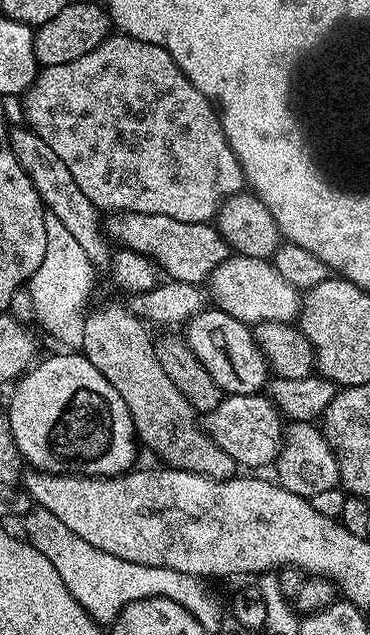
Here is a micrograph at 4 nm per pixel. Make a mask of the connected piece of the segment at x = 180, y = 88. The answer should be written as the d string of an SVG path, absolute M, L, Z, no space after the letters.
M111 33L92 53L84 53L84 57L76 57L76 61L68 61L68 65L52 65L39 70L37 77L22 99L22 108L26 114L26 123L30 130L36 132L47 145L54 150L56 157L68 165L68 173L72 173L76 185L99 212L113 213L131 211L132 213L160 213L163 217L176 217L176 221L192 221L193 223L210 223L217 216L219 207L225 199L239 194L246 183L246 174L242 172L236 153L232 153L232 145L228 145L228 137L222 128L222 120L215 104L210 102L188 77L172 61L168 49L160 49L160 45L152 45L148 41L134 39L130 35Z

